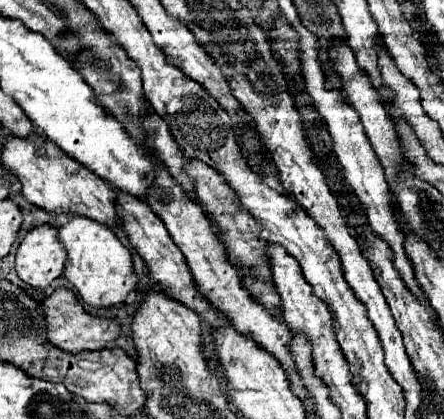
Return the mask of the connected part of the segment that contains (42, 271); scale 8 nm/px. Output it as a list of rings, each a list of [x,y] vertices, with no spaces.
[[[40,225],[24,237],[16,253],[18,277],[34,289],[48,287],[64,273],[66,249],[52,225]]]

